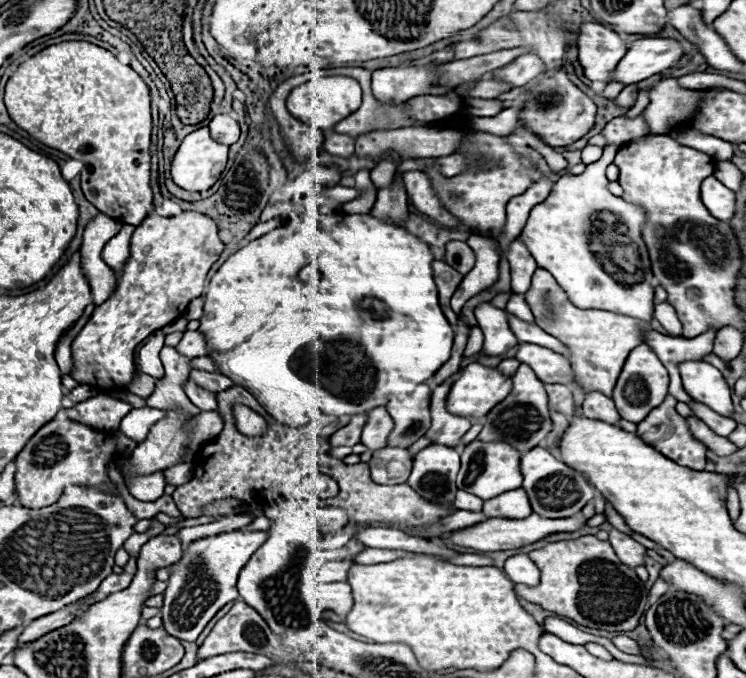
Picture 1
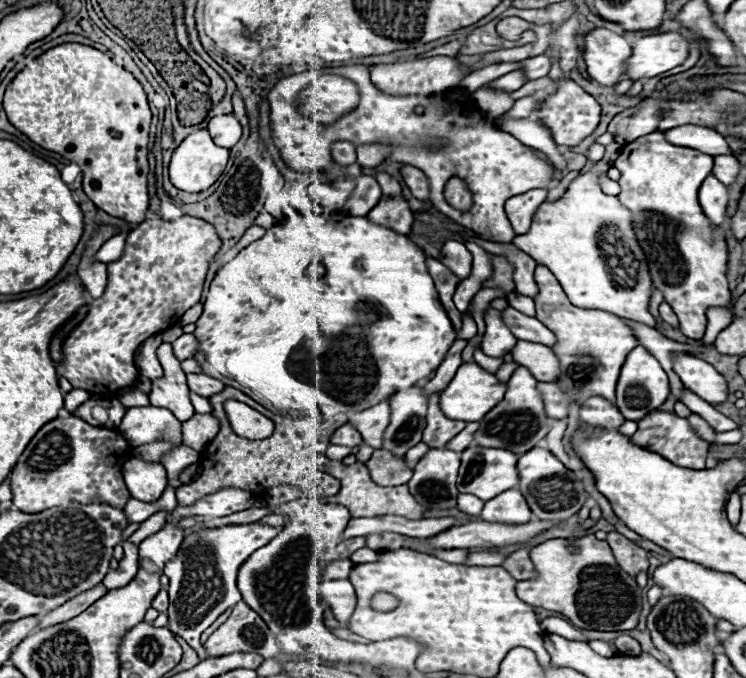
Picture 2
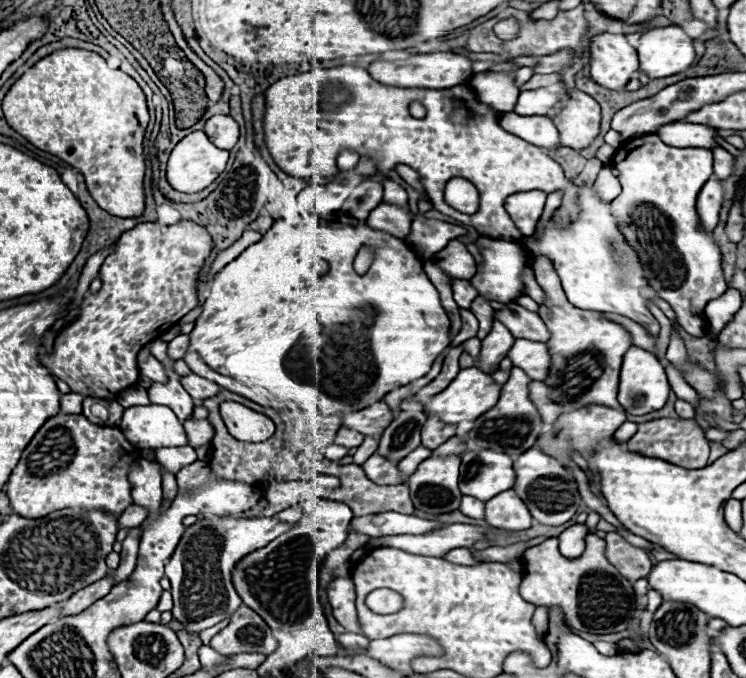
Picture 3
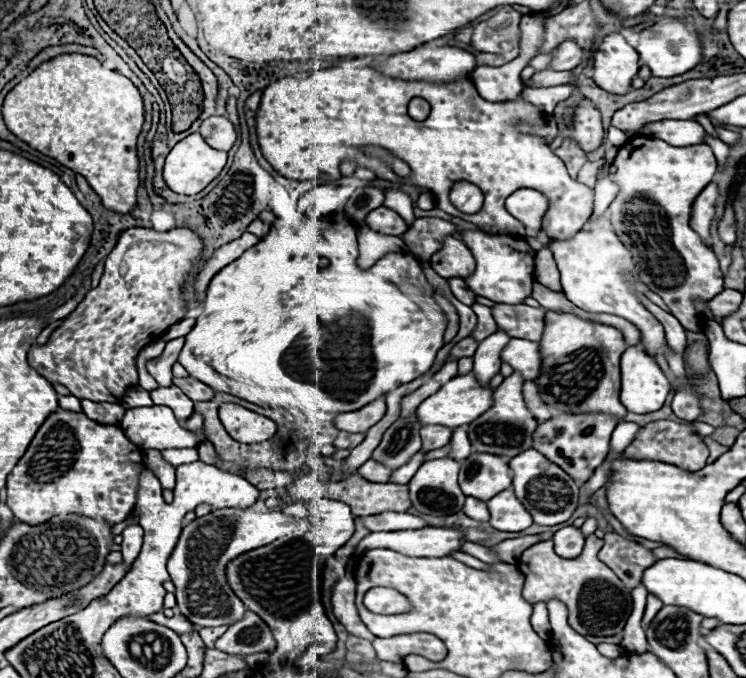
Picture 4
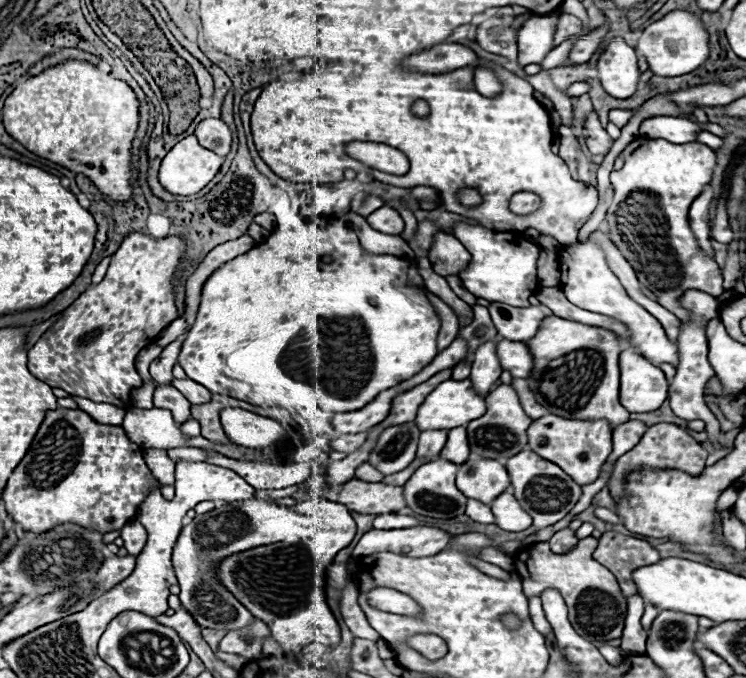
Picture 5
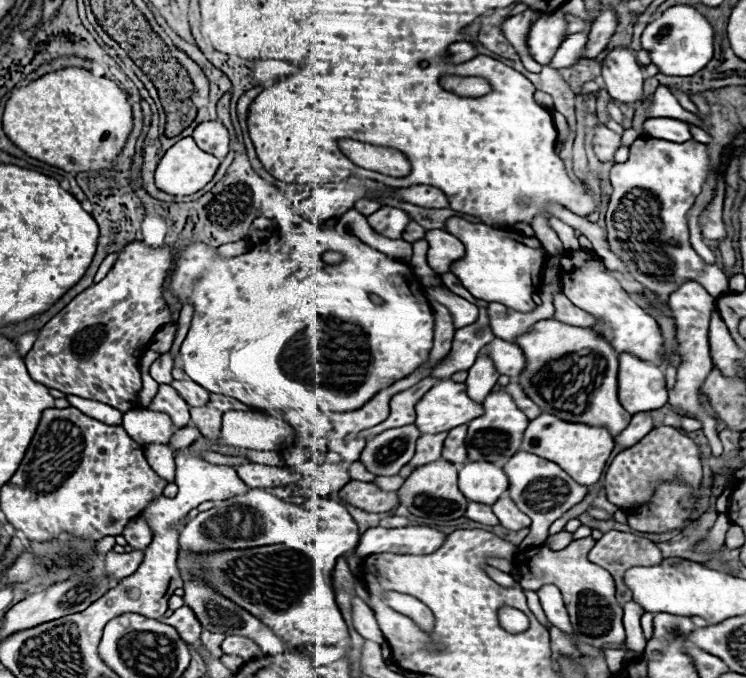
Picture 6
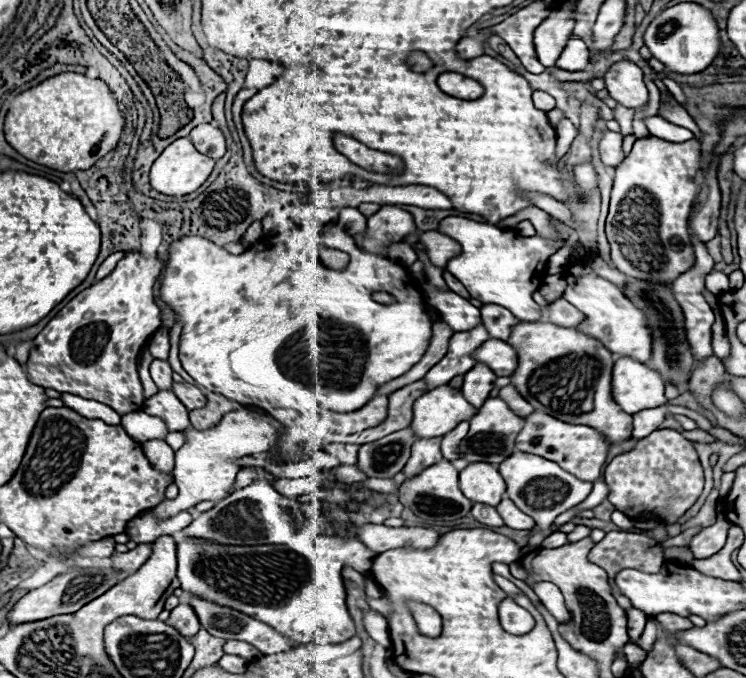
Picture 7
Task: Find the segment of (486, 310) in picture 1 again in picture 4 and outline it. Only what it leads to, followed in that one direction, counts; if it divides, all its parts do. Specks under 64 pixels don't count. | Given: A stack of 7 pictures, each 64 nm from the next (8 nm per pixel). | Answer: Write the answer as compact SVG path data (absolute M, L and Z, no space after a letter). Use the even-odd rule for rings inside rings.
M498 330L478 344L476 354L472 356L474 358L474 370L472 372L476 374L476 380L482 386L488 386L490 380L500 372L500 366L502 366L500 352L508 340L510 338L502 330Z

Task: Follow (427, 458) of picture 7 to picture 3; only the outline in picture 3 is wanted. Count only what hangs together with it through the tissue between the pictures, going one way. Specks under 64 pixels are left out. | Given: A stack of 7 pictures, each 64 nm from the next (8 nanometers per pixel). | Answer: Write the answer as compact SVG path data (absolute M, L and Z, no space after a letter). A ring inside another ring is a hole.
M428 418L426 424L422 426L422 446L428 446L430 450L438 448L452 436L456 436L456 426L444 424L436 418Z

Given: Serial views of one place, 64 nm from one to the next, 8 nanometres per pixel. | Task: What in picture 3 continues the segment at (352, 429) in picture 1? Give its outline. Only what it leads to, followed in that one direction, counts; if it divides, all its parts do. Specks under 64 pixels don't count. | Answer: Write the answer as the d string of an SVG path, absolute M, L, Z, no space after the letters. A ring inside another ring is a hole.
M340 428L340 430L338 430L338 434L336 434L334 444L344 446L344 448L356 448L356 446L360 446L360 444L362 444L362 440L364 440L364 436L360 436L358 432L348 430L348 428Z

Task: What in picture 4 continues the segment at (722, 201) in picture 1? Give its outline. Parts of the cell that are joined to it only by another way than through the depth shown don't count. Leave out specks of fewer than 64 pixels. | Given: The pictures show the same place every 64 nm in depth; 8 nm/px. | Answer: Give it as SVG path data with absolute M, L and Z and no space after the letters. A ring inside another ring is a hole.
M710 184L692 204L692 218L690 218L690 226L700 234L702 242L708 244L708 236L710 236L710 224L714 218L714 204L716 204L716 196L718 190L714 184Z

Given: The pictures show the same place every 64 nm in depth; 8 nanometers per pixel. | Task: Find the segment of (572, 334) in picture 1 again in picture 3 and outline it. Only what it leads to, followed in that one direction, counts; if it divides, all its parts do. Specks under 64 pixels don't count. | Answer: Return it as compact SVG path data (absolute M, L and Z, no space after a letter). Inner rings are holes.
M546 256L536 258L532 266L538 284L544 288L548 296L548 302L542 304L538 312L550 332L550 340L546 342L546 346L552 360L544 384L550 386L552 402L560 406L568 406L570 410L592 406L592 404L612 406L616 410L622 410L622 406L616 400L616 394L618 394L622 356L632 346L628 332L616 322L608 322L600 318L598 312L574 308L566 300L566 294L560 286L560 278L556 276L556 270Z

